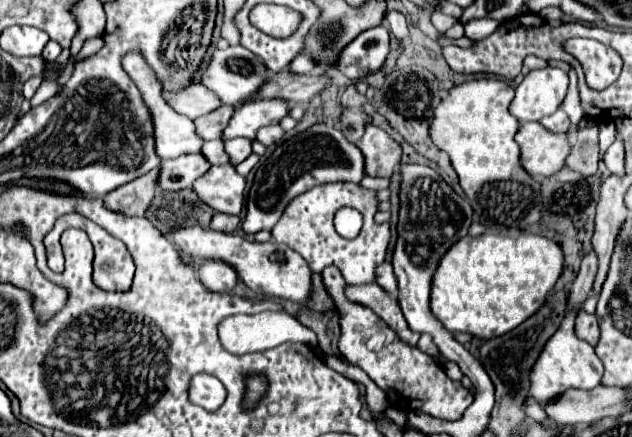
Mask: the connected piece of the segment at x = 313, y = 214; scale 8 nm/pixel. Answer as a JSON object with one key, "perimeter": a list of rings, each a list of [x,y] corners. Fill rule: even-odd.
{"perimeter":[[[328,183],[328,185],[318,185],[312,187],[310,191],[298,195],[296,199],[290,201],[288,209],[280,217],[280,221],[272,229],[272,237],[278,243],[288,245],[296,253],[300,253],[310,269],[314,273],[322,273],[324,267],[336,265],[348,285],[362,285],[362,283],[374,283],[376,267],[384,263],[386,259],[386,249],[390,243],[390,225],[388,223],[374,223],[374,213],[378,209],[378,199],[376,191],[364,191],[358,183]],[[348,205],[358,209],[364,215],[364,227],[362,233],[356,239],[344,239],[334,231],[334,209]]]}

